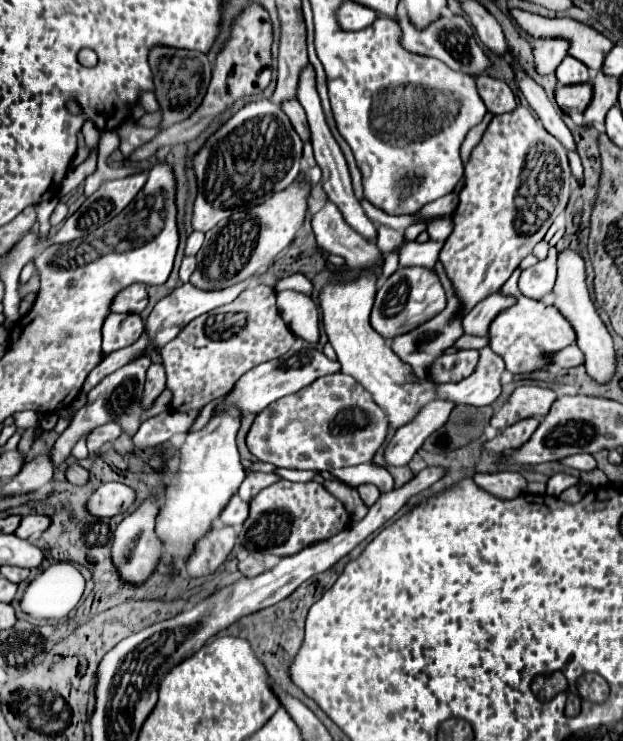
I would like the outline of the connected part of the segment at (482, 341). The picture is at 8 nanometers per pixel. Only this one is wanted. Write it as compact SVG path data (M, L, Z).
M461 336L461 340L457 342L455 348L459 350L467 350L467 348L483 348L487 346L487 336Z

